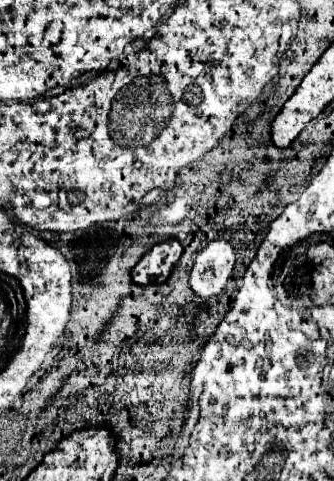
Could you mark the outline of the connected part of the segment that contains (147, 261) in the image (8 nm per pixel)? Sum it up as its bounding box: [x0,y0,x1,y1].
[131,239,183,285]

